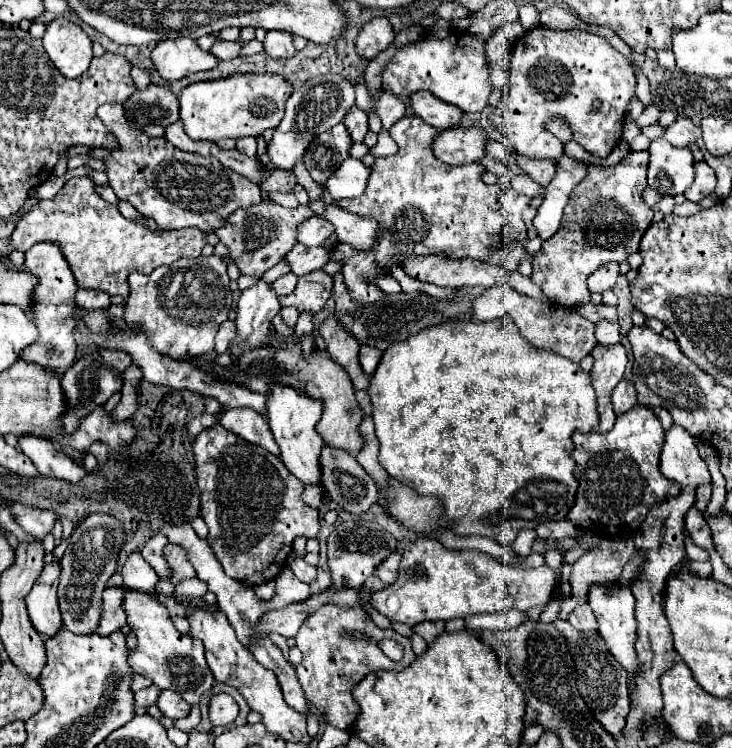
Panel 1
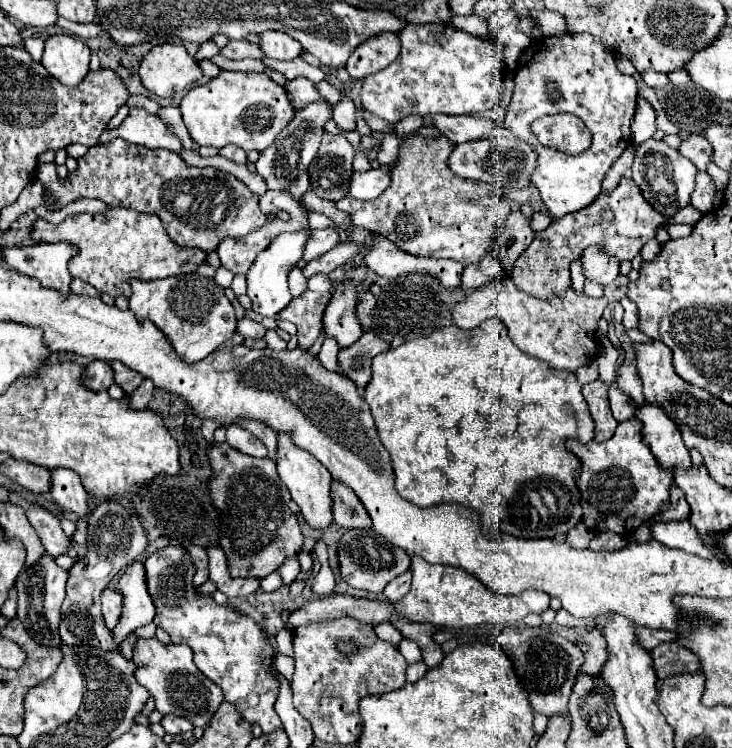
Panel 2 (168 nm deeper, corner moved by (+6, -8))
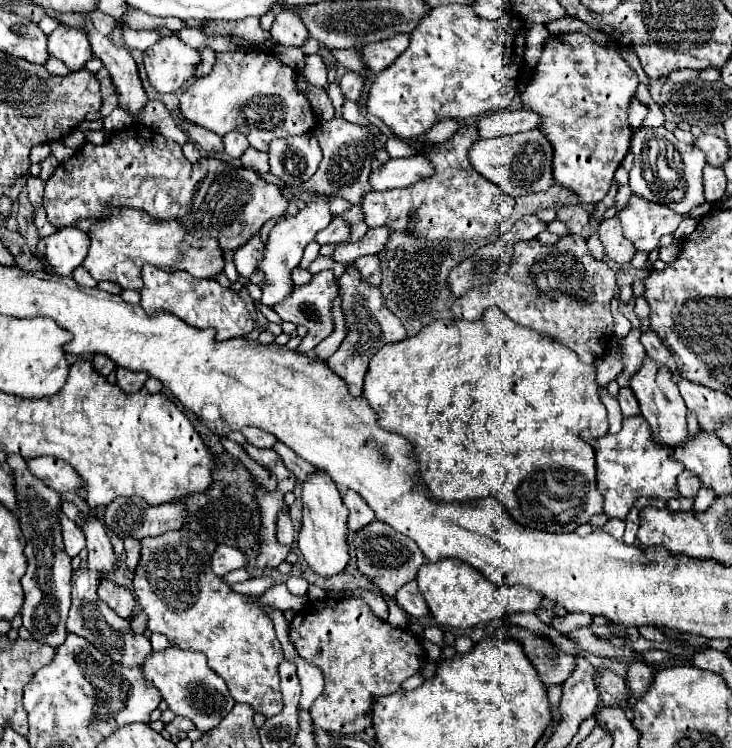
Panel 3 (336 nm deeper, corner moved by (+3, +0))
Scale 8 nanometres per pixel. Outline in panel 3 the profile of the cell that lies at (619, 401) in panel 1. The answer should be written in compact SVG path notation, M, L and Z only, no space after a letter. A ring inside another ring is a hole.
M622 387L616 399L618 399L620 407L622 407L622 413L624 413L624 417L634 417L634 415L638 415L638 413L640 413L638 401L636 401L634 393L632 393L628 387Z

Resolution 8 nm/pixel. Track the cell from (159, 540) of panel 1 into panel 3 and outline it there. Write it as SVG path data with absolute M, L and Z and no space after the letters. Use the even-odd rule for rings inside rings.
M188 529L168 531L158 537L142 539L140 563L134 571L134 595L142 605L142 611L148 615L148 629L152 633L162 633L180 649L196 649L204 651L208 657L208 667L216 671L228 685L230 695L236 703L248 703L256 713L272 717L282 711L282 693L280 693L280 677L278 665L284 661L280 643L274 633L274 623L264 611L264 607L274 607L278 611L288 611L292 607L304 607L306 597L294 597L284 583L270 587L266 593L258 597L260 603L250 603L246 595L230 589L222 577L212 575L208 559L212 559L212 551L216 549L216 541L208 539L208 535L196 535Z

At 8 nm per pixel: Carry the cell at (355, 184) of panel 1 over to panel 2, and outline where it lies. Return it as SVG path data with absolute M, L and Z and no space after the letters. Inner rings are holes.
M369 169L369 171L353 171L353 179L349 181L347 197L367 201L379 197L389 187L389 173L381 169Z

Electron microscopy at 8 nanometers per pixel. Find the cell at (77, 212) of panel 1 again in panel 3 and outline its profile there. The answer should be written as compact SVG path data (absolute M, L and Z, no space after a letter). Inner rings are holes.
M118 211L110 217L100 217L90 231L90 251L82 263L96 281L112 281L122 289L140 291L140 271L144 263L152 263L164 271L188 271L200 279L214 279L224 269L224 255L212 237L196 239L182 229L178 221L152 219L142 211Z

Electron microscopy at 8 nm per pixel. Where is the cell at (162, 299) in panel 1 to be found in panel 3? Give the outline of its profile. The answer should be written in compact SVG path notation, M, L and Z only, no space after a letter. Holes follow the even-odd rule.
M144 265L142 267L142 279L144 287L140 291L142 295L142 309L146 313L154 311L168 311L182 321L190 323L192 327L206 329L214 327L218 331L218 339L230 339L230 337L246 337L254 329L254 321L250 317L250 311L246 303L240 299L238 293L232 289L222 287L214 279L196 279L186 271L164 271L154 265Z

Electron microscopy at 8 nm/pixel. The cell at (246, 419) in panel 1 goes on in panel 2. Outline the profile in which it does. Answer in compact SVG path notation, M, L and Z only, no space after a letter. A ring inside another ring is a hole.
M239 425L227 427L227 443L231 447L235 447L237 451L245 453L245 455L251 455L251 457L267 457L265 445L255 435L251 435L247 429L243 429Z

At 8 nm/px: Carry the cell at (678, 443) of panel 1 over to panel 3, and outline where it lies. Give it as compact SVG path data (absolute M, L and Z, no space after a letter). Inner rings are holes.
M644 357L640 369L630 379L630 389L634 391L634 395L640 403L642 417L650 423L652 439L656 443L674 447L676 443L682 443L686 439L686 435L688 435L686 405L684 405L684 399L678 393L678 385L672 381L672 373L670 373L668 367L662 367L660 363Z

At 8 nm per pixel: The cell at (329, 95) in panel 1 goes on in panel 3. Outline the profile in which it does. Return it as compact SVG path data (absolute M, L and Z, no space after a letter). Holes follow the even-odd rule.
M308 131L298 137L274 139L270 143L270 173L282 179L288 187L298 187L308 181L322 159L316 133Z

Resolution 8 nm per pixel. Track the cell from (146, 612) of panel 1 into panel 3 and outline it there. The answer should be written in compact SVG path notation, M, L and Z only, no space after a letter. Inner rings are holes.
M168 647L166 651L154 651L144 661L144 677L162 693L162 699L168 703L170 711L180 717L190 719L198 731L212 731L218 723L232 711L234 699L228 693L228 687L220 675L216 675L208 665L206 657L196 651L182 651Z

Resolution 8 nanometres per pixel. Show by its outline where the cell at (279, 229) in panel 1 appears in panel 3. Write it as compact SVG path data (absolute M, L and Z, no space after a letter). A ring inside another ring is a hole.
M252 237L244 247L236 249L234 253L234 265L238 269L240 275L244 277L250 277L254 271L256 271L256 263L260 261L260 255L264 251L264 245L260 241L260 237Z

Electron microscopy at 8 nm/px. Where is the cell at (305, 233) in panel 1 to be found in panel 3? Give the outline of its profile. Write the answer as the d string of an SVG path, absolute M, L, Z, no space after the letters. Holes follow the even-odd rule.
M334 217L332 223L326 229L316 233L316 241L320 245L324 245L324 243L342 243L348 237L350 237L350 227L342 217Z

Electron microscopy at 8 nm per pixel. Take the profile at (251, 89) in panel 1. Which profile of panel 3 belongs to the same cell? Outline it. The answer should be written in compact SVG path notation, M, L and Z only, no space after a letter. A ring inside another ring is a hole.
M258 49L216 53L212 73L198 77L180 95L180 113L186 121L216 135L238 131L254 149L264 153L268 153L272 139L302 135L318 125L318 117L310 101L296 87L296 71L278 61L270 51Z

